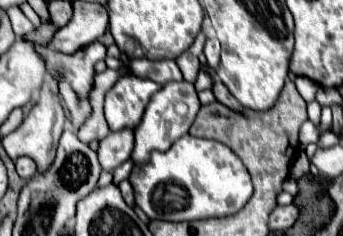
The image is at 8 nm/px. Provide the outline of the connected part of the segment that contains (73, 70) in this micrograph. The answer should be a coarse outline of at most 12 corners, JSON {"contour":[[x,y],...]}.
{"contour":[[95,41],[73,55],[39,47],[47,73],[77,129],[89,115],[93,65],[105,59]]}

